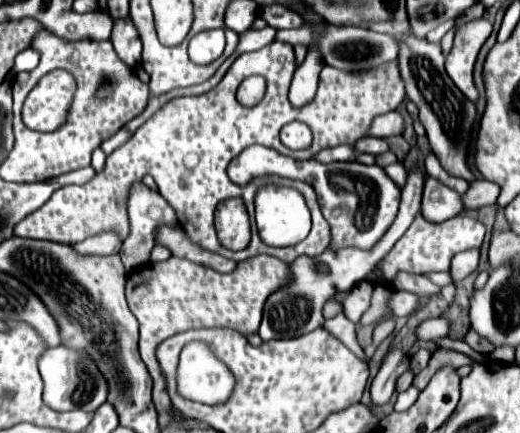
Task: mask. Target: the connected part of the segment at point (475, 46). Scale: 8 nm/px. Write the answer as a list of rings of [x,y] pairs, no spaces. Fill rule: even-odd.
[[[476,18],[454,26],[454,30],[453,46],[446,56],[446,73],[468,100],[476,102],[478,92],[472,82],[472,70],[482,44],[492,32],[492,24],[486,18]]]

